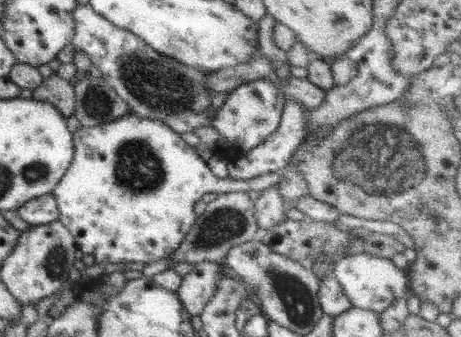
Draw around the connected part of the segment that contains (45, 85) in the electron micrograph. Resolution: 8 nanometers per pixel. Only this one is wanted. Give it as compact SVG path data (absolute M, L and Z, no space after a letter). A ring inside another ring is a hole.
M58 75L44 78L44 82L33 91L33 99L46 101L68 119L75 112L75 91L70 81Z

